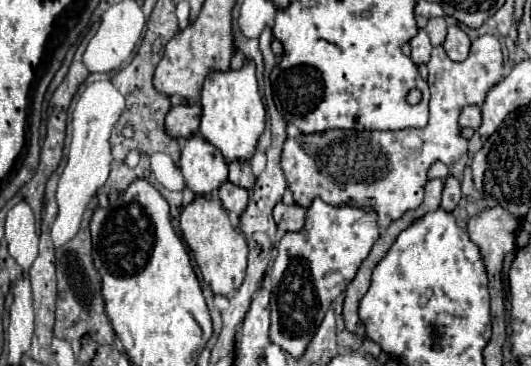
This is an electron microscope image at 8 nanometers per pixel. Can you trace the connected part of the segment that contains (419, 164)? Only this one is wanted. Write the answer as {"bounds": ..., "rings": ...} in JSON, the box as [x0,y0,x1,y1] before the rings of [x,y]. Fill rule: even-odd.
{"bounds":[281,35,503,229],"rings":[[[495,35],[477,37],[477,39],[471,41],[469,57],[461,62],[454,62],[449,59],[442,45],[435,46],[431,52],[431,59],[427,61],[427,69],[429,69],[429,79],[427,79],[427,83],[429,83],[429,89],[431,89],[431,101],[429,101],[429,123],[427,123],[423,129],[361,131],[361,133],[359,133],[359,131],[341,131],[341,129],[337,129],[337,131],[327,131],[327,133],[323,133],[323,135],[297,135],[295,139],[287,139],[287,141],[285,141],[285,145],[283,145],[283,157],[281,157],[281,167],[283,167],[283,171],[285,171],[289,189],[293,191],[295,203],[299,203],[301,207],[309,207],[315,197],[321,197],[323,201],[327,201],[327,203],[331,203],[331,205],[353,203],[353,205],[363,207],[363,209],[375,209],[377,215],[379,215],[379,227],[381,227],[381,229],[389,227],[389,223],[395,221],[395,219],[399,219],[407,209],[417,209],[417,207],[421,205],[421,201],[423,201],[423,185],[427,183],[427,169],[429,169],[429,165],[431,165],[433,161],[441,161],[441,163],[445,163],[445,165],[453,165],[457,159],[461,159],[461,157],[467,153],[467,139],[459,137],[459,123],[457,123],[459,111],[461,111],[461,107],[465,107],[465,105],[481,105],[483,99],[485,99],[485,93],[503,79],[503,53],[501,53],[501,43],[499,43],[499,39],[497,39]]]}

